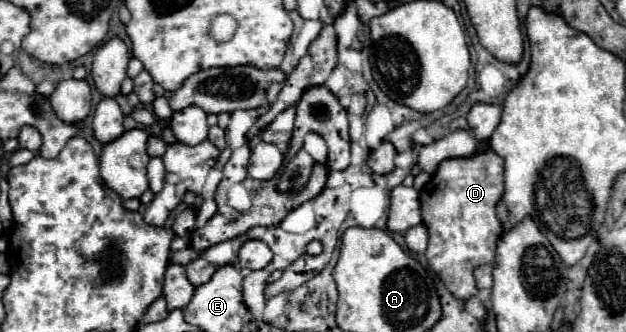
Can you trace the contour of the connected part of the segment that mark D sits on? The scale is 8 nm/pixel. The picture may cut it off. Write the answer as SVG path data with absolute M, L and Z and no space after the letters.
M489 147L471 157L441 161L431 181L421 189L421 217L429 231L427 263L459 301L479 293L473 271L495 259L495 243L503 233L497 217L497 205L503 197L503 173L505 161Z

